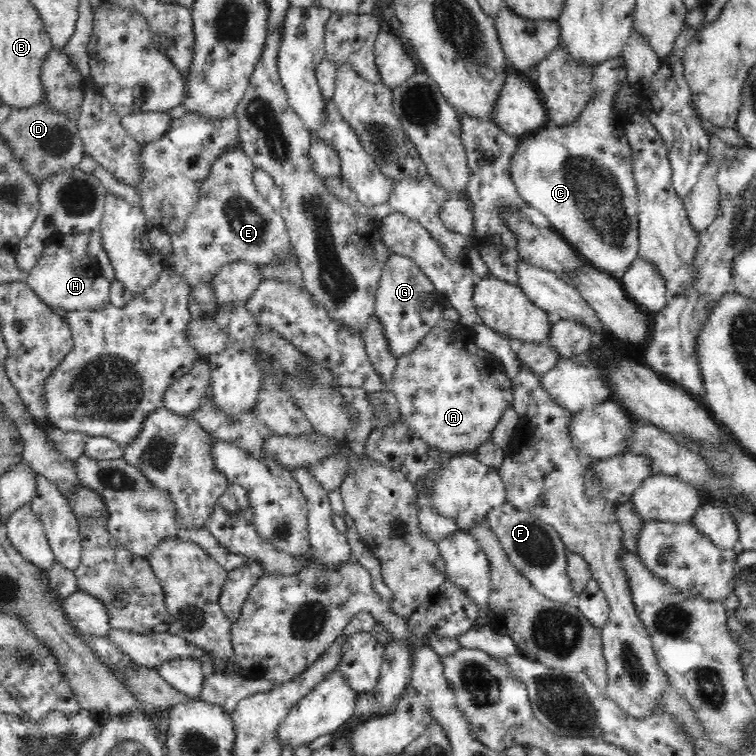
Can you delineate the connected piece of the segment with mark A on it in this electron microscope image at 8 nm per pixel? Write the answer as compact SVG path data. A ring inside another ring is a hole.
M445 319L438 322L410 354L397 359L391 387L399 404L401 421L429 446L453 454L474 454L482 444L491 443L491 432L503 410L513 406L512 379L506 375L504 365L494 355L474 344L475 337L475 328L466 328Z

